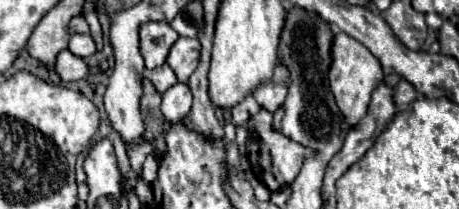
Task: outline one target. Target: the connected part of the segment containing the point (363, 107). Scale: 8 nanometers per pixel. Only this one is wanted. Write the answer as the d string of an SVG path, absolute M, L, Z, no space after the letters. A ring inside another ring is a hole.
M344 32L334 34L334 38L332 38L332 64L330 64L328 80L330 80L330 90L336 98L336 104L338 104L340 112L346 116L350 126L356 124L366 114L368 104L370 104L370 96L378 88L382 78L384 78L384 72L382 72L380 60L364 44L358 44L358 40L354 40L352 36L346 36Z

